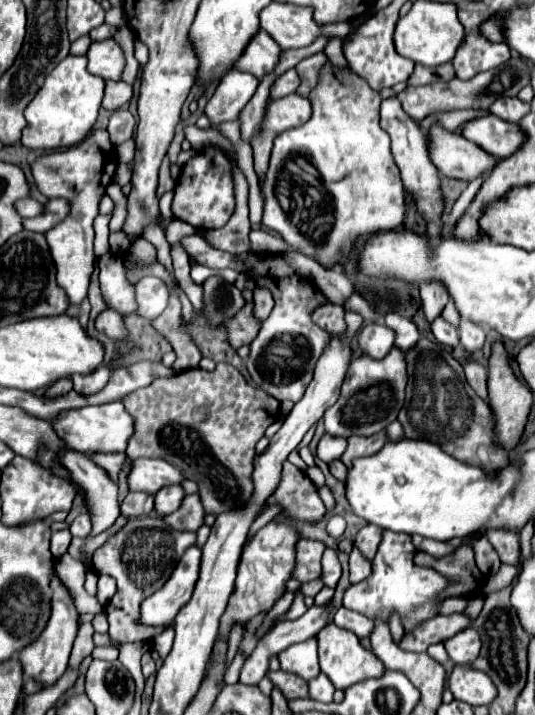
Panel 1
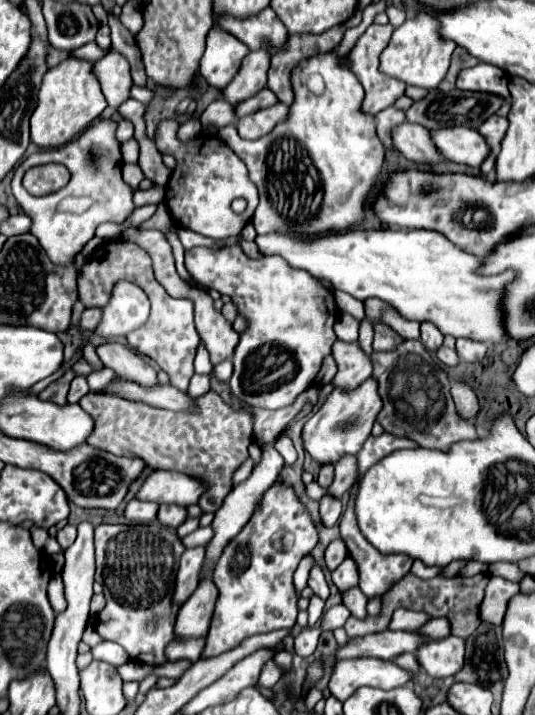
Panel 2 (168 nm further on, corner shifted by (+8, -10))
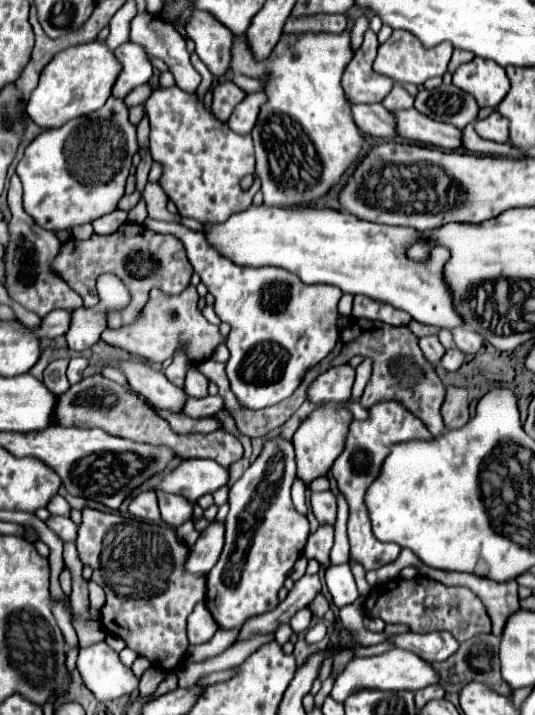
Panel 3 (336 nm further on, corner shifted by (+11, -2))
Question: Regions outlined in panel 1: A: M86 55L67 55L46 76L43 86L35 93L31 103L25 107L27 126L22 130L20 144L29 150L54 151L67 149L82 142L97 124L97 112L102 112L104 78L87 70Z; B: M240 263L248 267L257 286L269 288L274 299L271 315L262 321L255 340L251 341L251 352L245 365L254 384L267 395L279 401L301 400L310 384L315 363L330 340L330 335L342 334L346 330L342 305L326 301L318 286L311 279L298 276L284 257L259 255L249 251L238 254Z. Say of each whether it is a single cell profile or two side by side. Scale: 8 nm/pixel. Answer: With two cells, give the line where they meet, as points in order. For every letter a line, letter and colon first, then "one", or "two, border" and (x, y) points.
A: one
B: two, border (326, 301), (320, 303), (309, 314), (315, 323), (330, 334)

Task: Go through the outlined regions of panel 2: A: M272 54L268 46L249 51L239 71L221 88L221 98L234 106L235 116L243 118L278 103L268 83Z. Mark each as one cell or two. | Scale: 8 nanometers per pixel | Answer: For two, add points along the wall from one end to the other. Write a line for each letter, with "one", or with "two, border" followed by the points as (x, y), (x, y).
A: two, border (268, 86), (266, 85), (234, 106)

